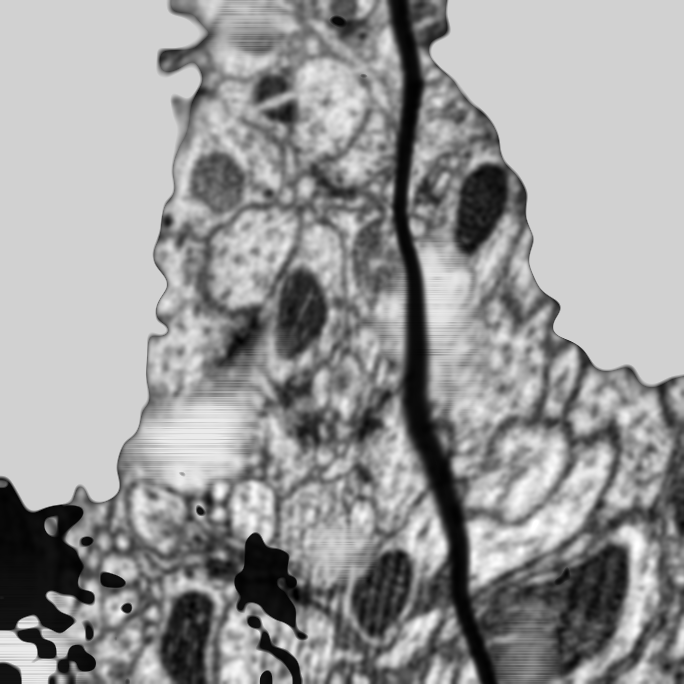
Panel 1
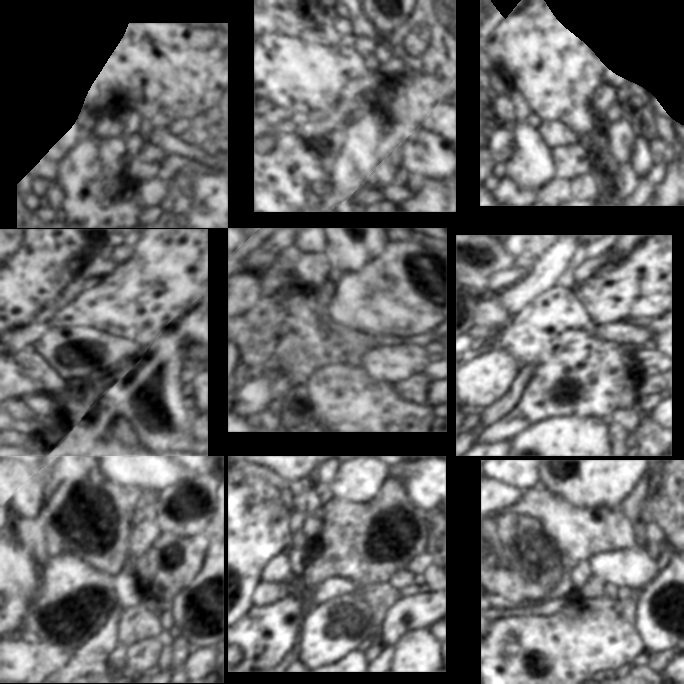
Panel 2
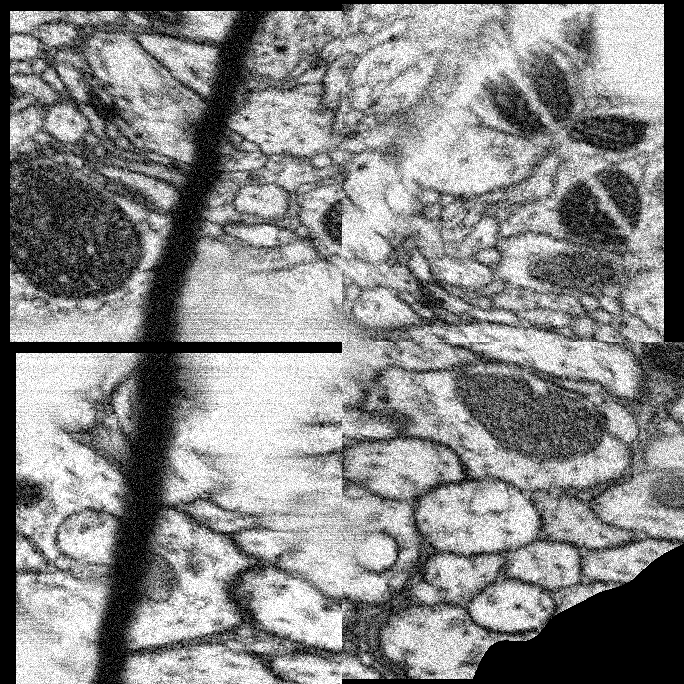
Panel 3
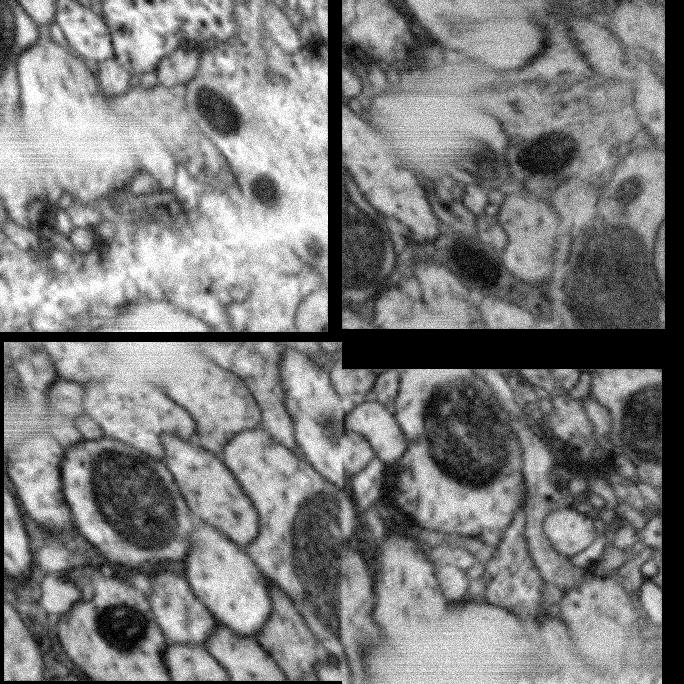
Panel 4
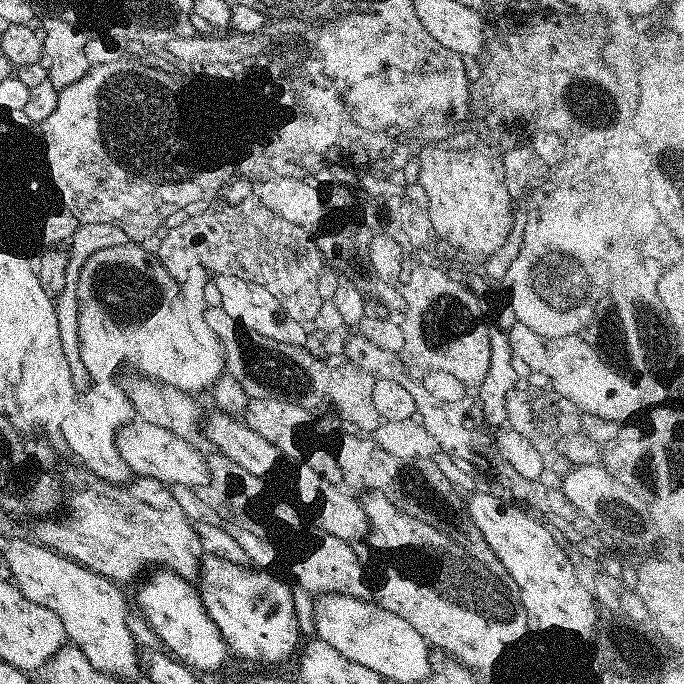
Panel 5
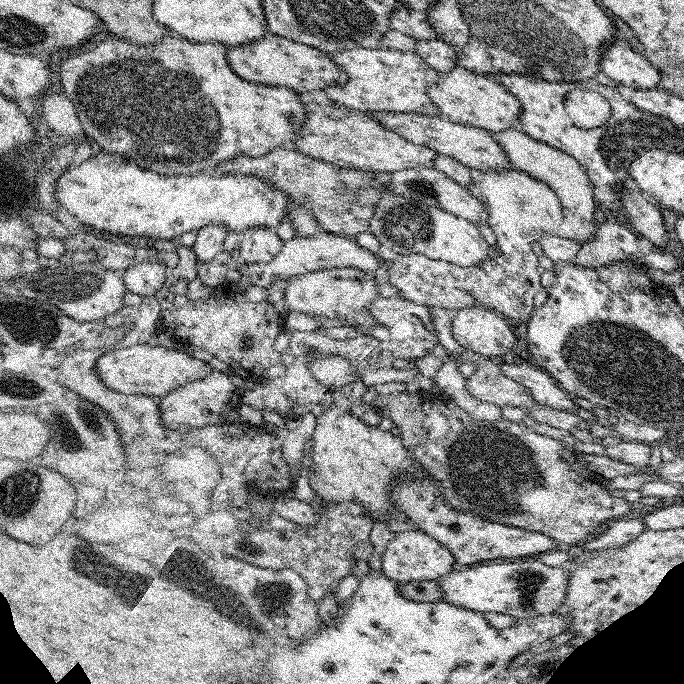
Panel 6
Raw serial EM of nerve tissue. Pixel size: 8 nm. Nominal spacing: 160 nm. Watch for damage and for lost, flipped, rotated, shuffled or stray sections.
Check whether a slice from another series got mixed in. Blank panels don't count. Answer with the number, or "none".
2

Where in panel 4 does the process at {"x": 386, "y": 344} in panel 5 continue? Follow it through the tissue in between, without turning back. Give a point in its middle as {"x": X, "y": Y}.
{"x": 599, "y": 616}

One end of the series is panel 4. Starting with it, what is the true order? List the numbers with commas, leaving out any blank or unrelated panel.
4, 6, 3, 5, 1

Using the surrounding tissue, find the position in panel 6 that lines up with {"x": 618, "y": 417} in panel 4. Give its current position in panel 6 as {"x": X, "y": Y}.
{"x": 548, "y": 458}

